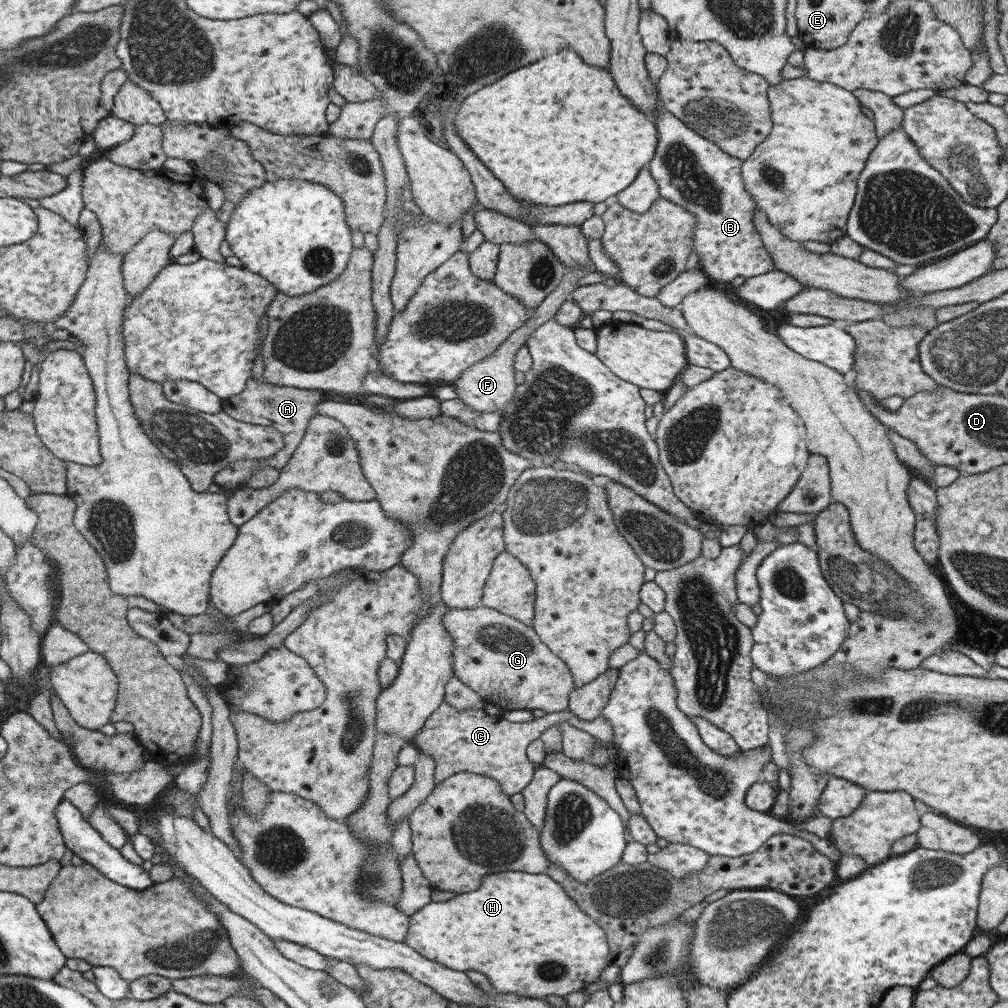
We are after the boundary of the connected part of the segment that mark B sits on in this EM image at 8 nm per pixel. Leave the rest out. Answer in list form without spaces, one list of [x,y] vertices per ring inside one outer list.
[[[656,98],[656,110],[651,118],[657,129],[657,142],[654,155],[647,163],[649,174],[655,179],[659,196],[682,206],[696,216],[696,225],[693,228],[693,245],[691,252],[697,254],[697,265],[708,279],[717,282],[731,282],[735,277],[751,278],[759,274],[775,271],[769,253],[763,249],[759,233],[752,225],[752,212],[757,207],[754,200],[747,194],[742,183],[740,166],[742,161],[723,152],[713,142],[707,142],[702,135],[687,127],[685,123],[675,118],[665,110]]]

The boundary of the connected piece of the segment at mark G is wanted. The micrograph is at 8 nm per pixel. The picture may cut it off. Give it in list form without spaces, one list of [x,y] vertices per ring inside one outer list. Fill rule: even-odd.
[[[483,606],[472,609],[448,609],[442,616],[442,623],[454,644],[454,676],[461,684],[477,693],[484,702],[495,703],[504,712],[541,709],[545,713],[553,713],[567,708],[568,694],[574,689],[570,670],[539,640],[531,626]]]

